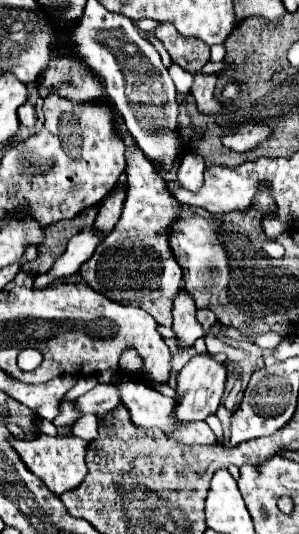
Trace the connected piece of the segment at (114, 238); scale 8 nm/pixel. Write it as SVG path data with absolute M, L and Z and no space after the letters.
M121 116L119 132L123 132L123 140L127 140L127 200L113 232L107 234L107 238L95 248L93 256L79 268L81 278L109 300L135 304L147 310L161 326L173 326L171 296L175 296L175 288L183 286L183 270L175 262L169 234L171 224L175 224L183 214L183 204L169 192L165 180L131 140Z

